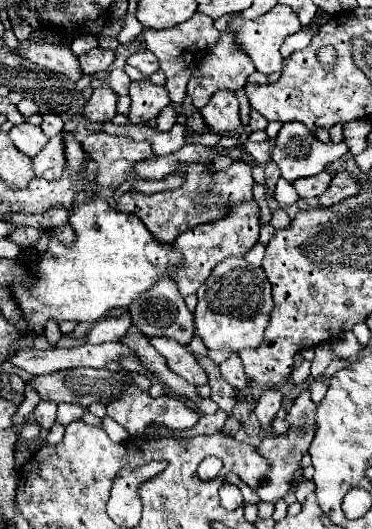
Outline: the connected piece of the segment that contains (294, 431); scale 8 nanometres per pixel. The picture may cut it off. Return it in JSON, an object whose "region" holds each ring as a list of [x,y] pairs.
{"region":[[[302,391],[294,399],[294,405],[286,413],[286,421],[290,425],[286,433],[278,435],[278,437],[268,437],[258,445],[260,455],[264,455],[272,463],[272,475],[268,475],[268,483],[264,483],[264,487],[260,487],[260,491],[258,491],[262,501],[276,503],[292,489],[292,479],[294,479],[294,473],[300,469],[300,459],[310,449],[310,443],[314,439],[314,417],[316,417],[316,409],[318,409],[318,405],[310,399],[310,393],[310,391]]]}

